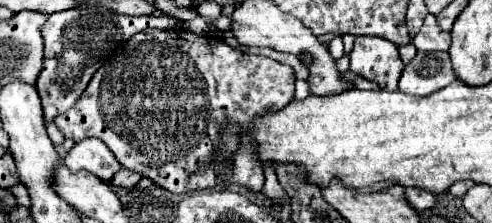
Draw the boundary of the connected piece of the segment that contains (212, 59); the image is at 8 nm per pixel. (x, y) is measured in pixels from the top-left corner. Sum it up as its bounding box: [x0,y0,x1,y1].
[55,30,295,194]

